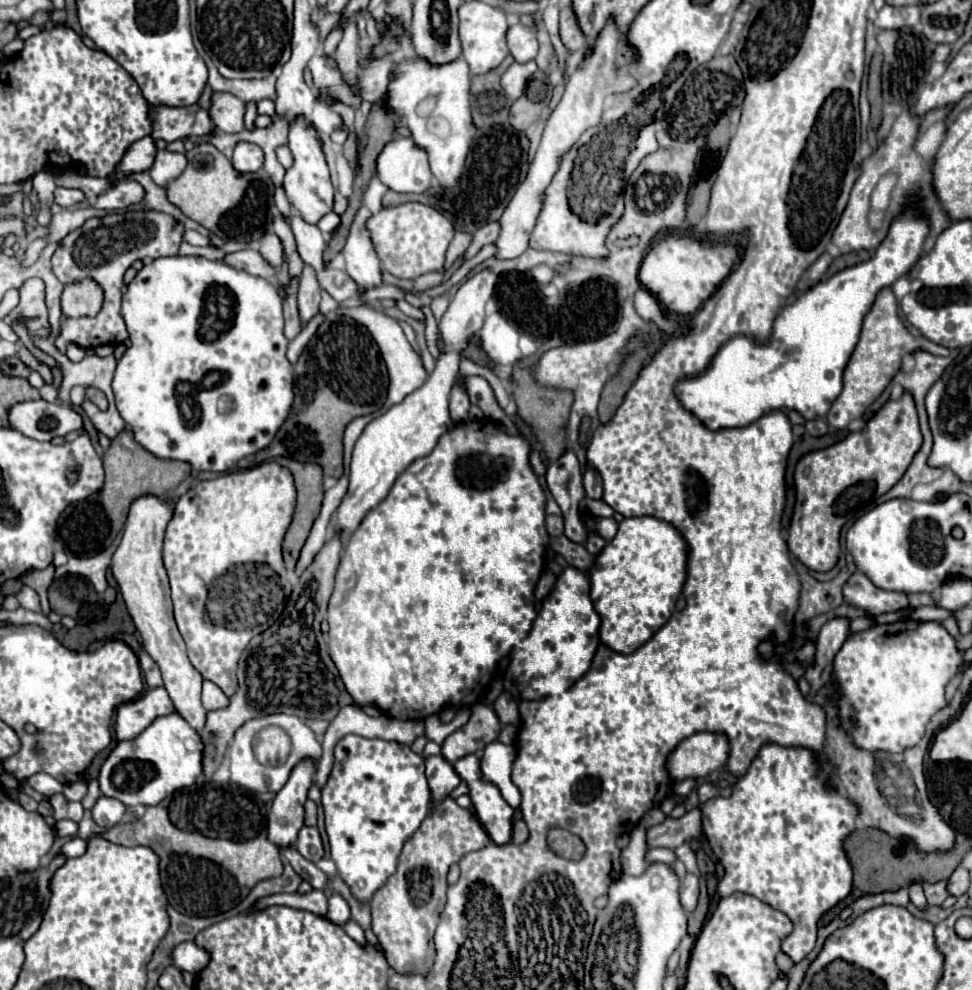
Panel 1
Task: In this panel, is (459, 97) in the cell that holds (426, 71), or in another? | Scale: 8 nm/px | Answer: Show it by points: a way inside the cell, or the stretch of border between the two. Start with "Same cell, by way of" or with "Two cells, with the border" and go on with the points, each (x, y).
Same cell, by way of (446, 78)

